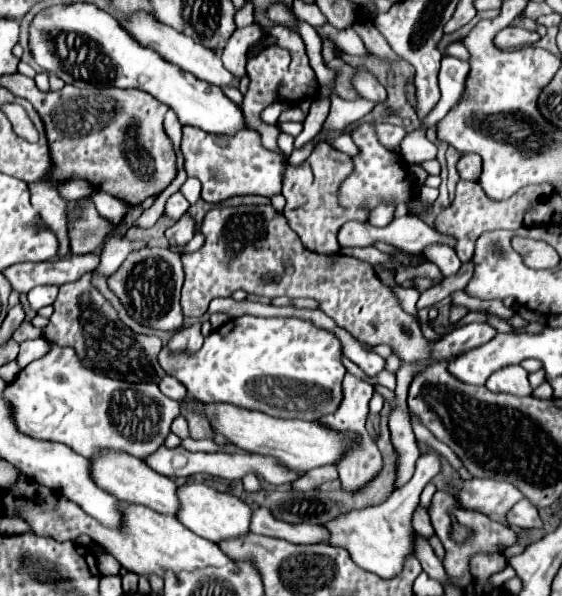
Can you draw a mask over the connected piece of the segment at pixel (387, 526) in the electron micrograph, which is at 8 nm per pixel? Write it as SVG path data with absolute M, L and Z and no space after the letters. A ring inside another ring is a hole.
M425 453L419 457L415 465L415 473L407 485L391 493L391 497L377 507L365 507L349 511L333 521L325 529L329 529L329 545L345 549L351 559L365 571L377 573L379 577L393 577L403 569L403 561L413 553L413 527L411 517L415 507L419 505L419 495L423 487L439 473L439 459L433 453Z

